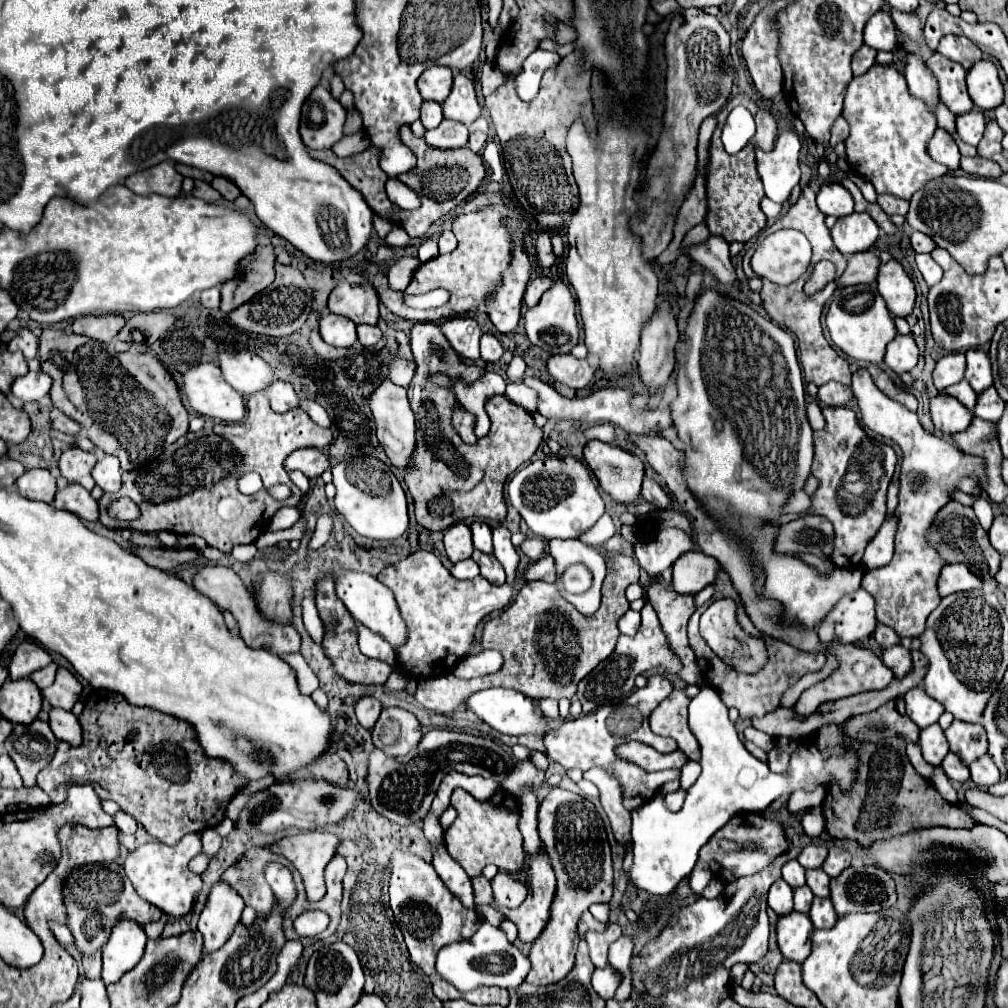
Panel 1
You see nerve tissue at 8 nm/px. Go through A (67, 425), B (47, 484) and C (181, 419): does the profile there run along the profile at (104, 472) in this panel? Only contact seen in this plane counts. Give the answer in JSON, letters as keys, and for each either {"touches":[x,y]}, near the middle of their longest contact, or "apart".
{"A":"apart","B":"apart","C":{"touches":[113,455]}}

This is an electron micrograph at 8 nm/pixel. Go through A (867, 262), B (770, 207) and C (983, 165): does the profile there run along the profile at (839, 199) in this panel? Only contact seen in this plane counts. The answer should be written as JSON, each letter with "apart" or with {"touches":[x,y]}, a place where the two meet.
{"A":"apart","B":"apart","C":"apart"}

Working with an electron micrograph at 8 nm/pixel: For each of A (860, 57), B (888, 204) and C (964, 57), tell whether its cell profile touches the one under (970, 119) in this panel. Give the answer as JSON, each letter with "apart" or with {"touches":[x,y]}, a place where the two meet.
{"A":"apart","B":"apart","C":"apart"}

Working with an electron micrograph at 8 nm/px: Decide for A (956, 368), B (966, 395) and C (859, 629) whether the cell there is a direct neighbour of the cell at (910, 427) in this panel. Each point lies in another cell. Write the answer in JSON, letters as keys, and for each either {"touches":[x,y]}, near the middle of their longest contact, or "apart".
{"A":"apart","B":"apart","C":{"touches":[874,601]}}

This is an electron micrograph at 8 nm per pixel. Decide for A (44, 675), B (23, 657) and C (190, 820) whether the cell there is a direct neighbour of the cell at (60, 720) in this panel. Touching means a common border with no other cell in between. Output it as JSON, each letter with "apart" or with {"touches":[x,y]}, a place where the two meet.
{"A":"apart","B":"apart","C":{"touches":[81,736]}}

